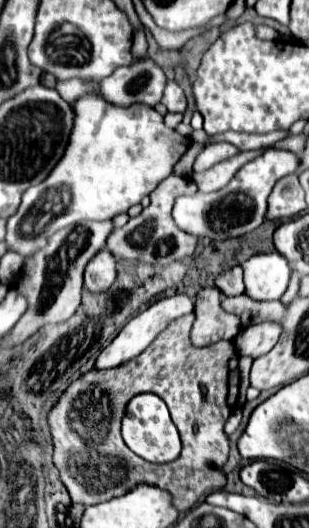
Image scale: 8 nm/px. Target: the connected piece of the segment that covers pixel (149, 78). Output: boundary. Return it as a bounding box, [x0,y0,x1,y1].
[101,59,165,107]

